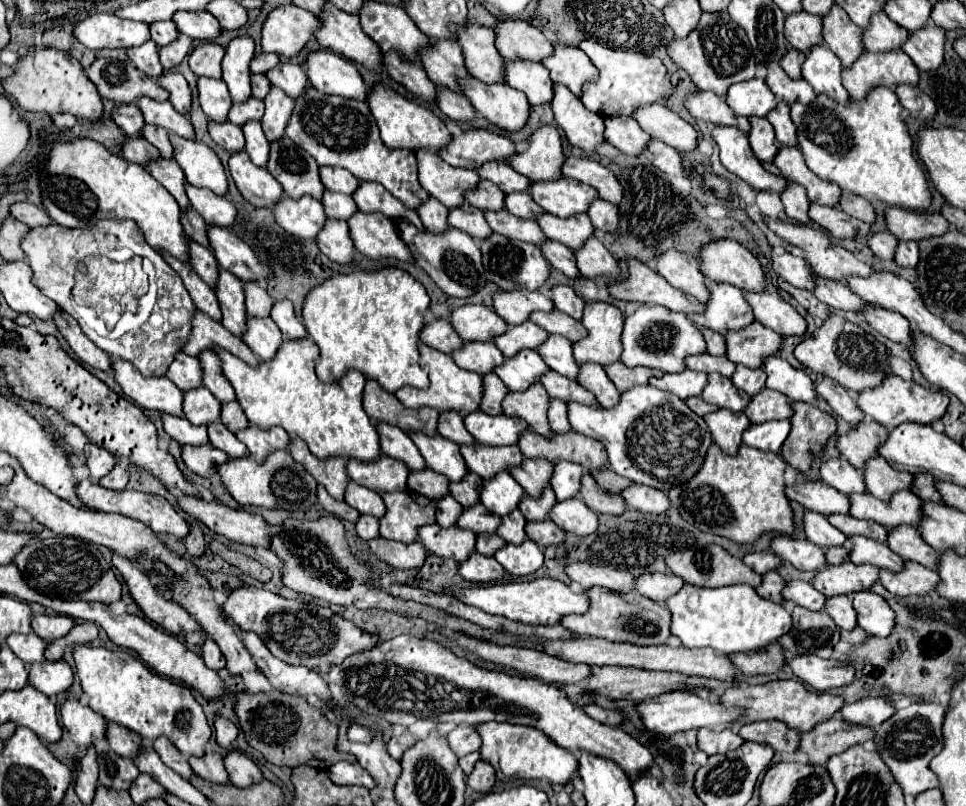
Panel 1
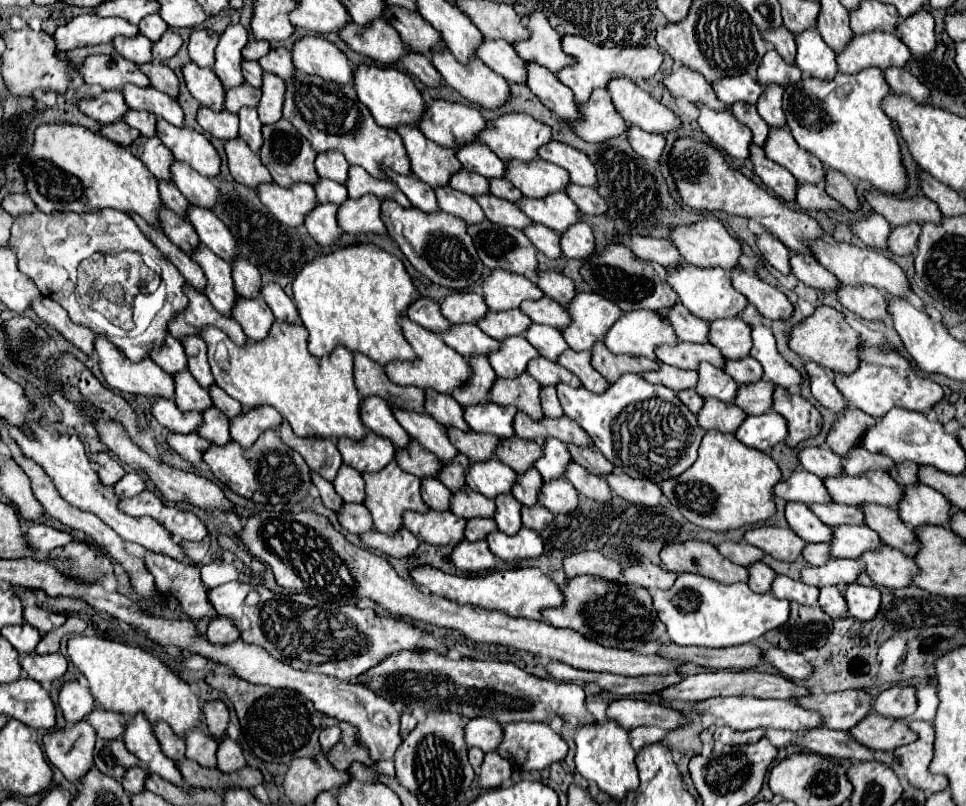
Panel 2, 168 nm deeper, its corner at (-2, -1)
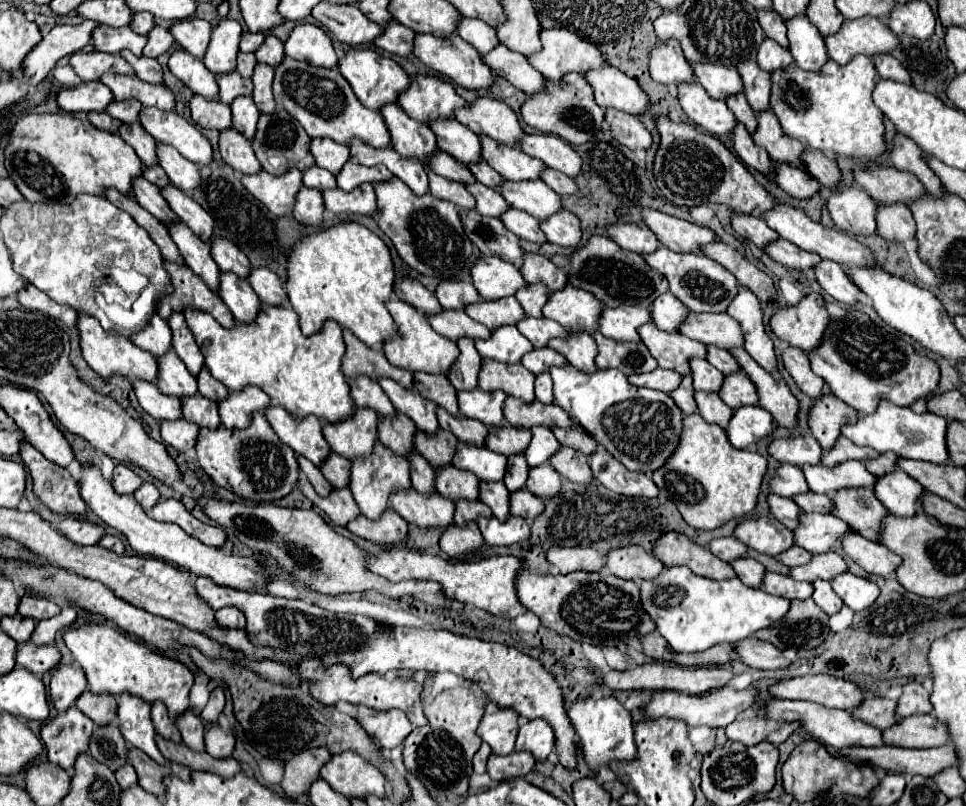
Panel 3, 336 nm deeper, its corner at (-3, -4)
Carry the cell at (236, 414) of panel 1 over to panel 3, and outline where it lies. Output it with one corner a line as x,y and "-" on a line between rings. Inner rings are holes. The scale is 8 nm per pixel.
202,367
202,371
198,373
196,381
198,381
198,391
200,391
204,397
208,397
208,399
220,401
220,399
224,399
224,395
228,393
228,389
224,387
224,383
220,383
218,379
214,379
206,367

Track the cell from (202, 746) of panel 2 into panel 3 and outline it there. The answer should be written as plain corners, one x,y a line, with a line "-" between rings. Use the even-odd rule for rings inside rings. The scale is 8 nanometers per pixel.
186,709
182,715
176,717
176,725
182,733
182,741
192,747
194,751
204,751
204,723
198,715

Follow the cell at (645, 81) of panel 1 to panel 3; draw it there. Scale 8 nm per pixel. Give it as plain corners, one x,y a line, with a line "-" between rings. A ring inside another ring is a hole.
542,29
540,43
542,49
528,55
528,63
532,63
532,67
536,67
536,71
540,71
546,79
556,81
570,71
584,75
590,67
606,65
600,51
592,43
580,39
568,29

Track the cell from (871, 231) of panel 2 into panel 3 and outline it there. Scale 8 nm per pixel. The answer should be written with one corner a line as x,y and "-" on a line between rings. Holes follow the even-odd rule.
856,183
850,187
836,187
836,191
828,199
828,211
832,215
832,221
838,229
854,233
854,235
872,235
876,231
876,203
874,199

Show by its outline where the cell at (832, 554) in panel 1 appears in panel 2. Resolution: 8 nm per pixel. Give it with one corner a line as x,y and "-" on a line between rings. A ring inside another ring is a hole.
807,544
807,552
803,558
813,566
823,566
831,560
831,546
829,544

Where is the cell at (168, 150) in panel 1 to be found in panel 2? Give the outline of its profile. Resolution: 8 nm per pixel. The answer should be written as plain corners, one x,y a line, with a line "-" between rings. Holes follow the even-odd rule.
131,110
131,112
127,112
127,116
123,120
131,128
137,128
143,136
157,136
157,130
155,130
157,118
151,112
135,112
135,110

